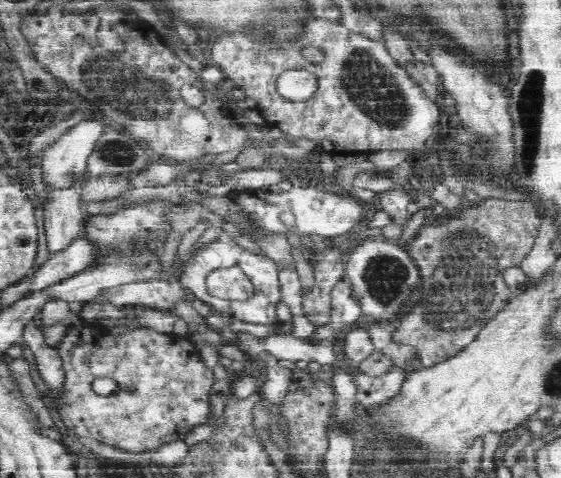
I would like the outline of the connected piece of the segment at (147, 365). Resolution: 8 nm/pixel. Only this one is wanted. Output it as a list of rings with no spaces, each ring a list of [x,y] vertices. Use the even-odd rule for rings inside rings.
[[[82,320],[80,323],[73,324],[66,330],[66,334],[59,345],[57,345],[59,351],[62,365],[65,373],[65,396],[62,396],[61,407],[58,407],[59,413],[62,416],[62,420],[65,426],[69,429],[69,434],[75,437],[83,436],[89,437],[91,439],[97,439],[106,443],[107,445],[112,445],[113,447],[118,447],[124,451],[129,451],[131,453],[137,453],[137,455],[143,455],[143,453],[153,453],[169,443],[175,443],[175,441],[183,441],[191,431],[201,427],[201,425],[206,425],[213,419],[213,407],[211,407],[211,388],[214,387],[215,382],[217,382],[217,377],[213,373],[213,369],[201,359],[200,351],[195,342],[191,340],[188,334],[174,334],[174,333],[161,333],[161,331],[155,331],[151,327],[140,326],[138,328],[131,329],[119,337],[114,337],[112,335],[101,335],[99,331],[91,329],[90,322]],[[95,379],[111,379],[115,383],[115,391],[109,393],[109,395],[101,395],[101,393],[95,393],[93,391],[93,381]]]

